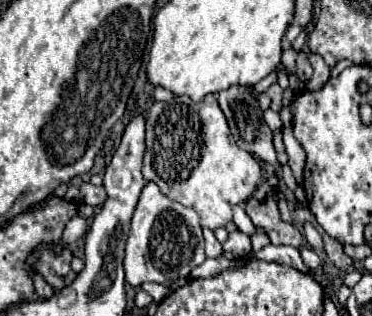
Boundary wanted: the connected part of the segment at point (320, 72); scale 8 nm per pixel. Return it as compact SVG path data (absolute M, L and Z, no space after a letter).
M309 53L309 61L311 61L311 67L313 67L313 77L305 83L305 91L319 91L327 81L329 81L329 67L325 65L325 61L319 57L319 55L313 55Z

